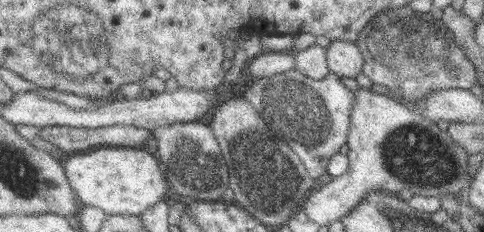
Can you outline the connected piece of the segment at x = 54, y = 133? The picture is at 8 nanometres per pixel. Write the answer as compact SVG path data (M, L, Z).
M49 125L39 129L38 136L63 152L97 147L144 147L153 131L129 125L74 127Z

